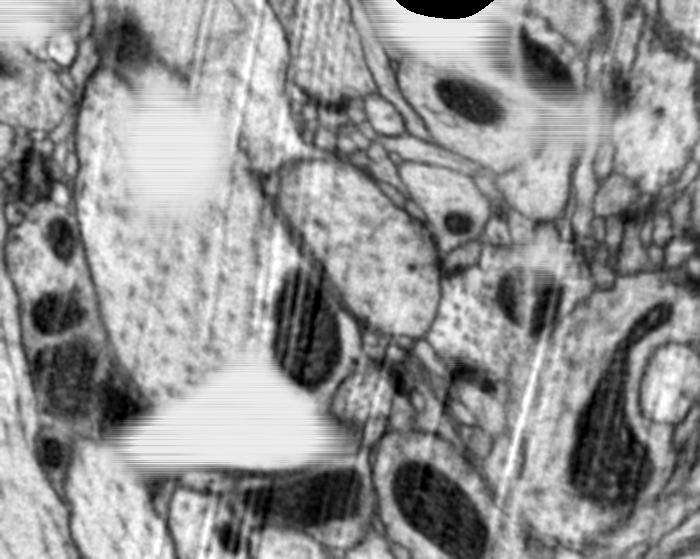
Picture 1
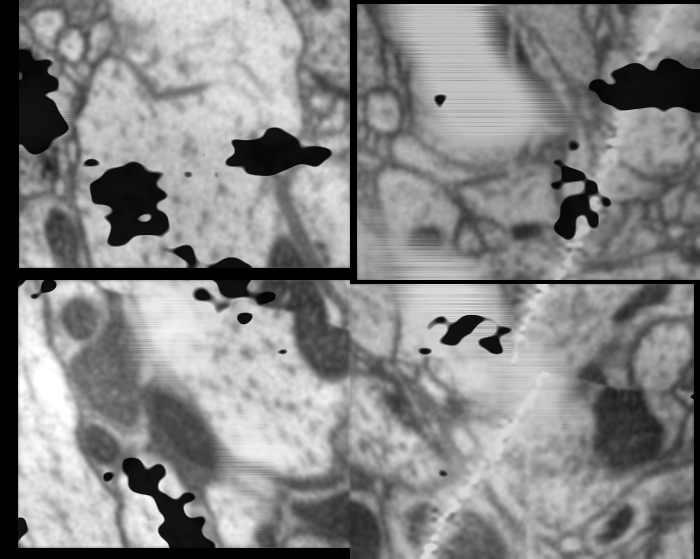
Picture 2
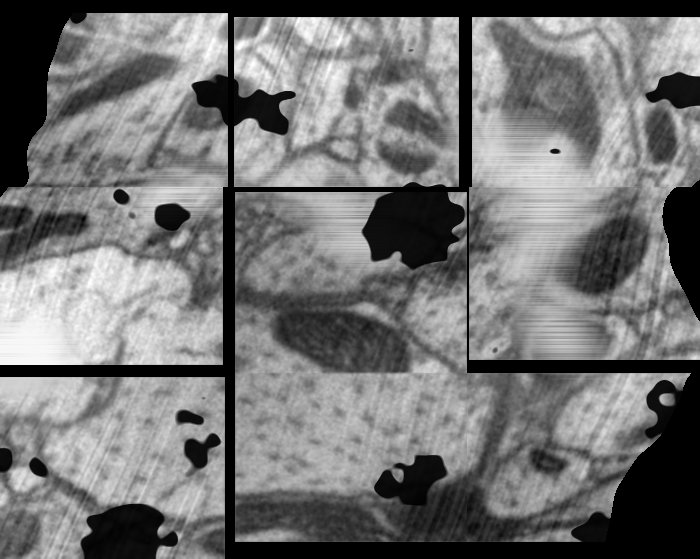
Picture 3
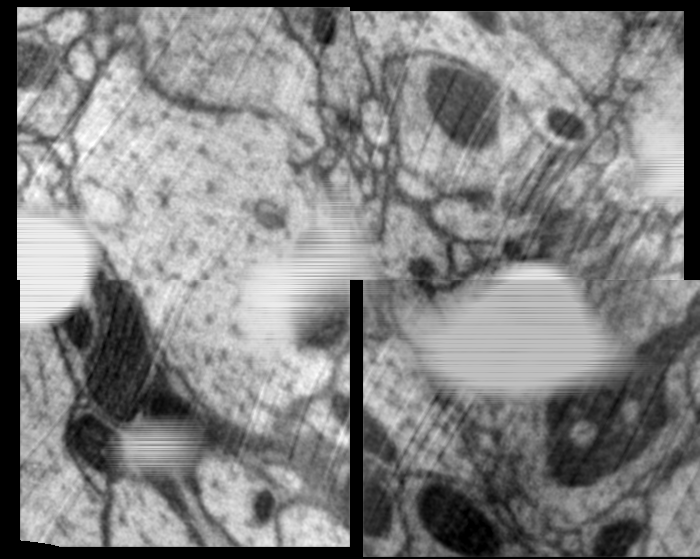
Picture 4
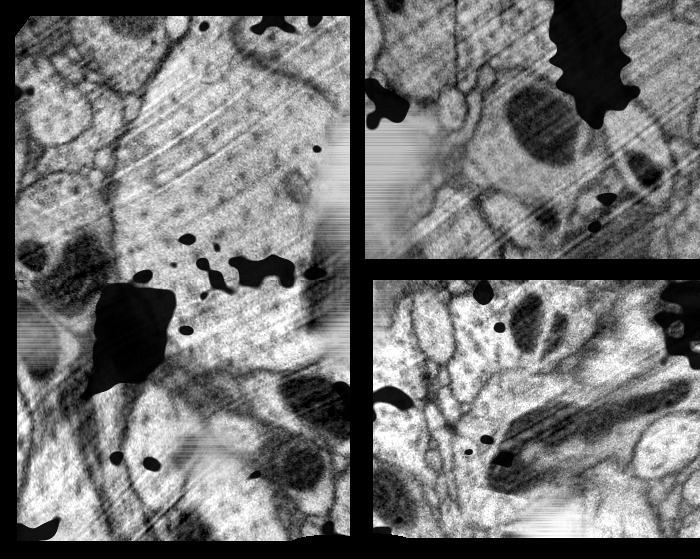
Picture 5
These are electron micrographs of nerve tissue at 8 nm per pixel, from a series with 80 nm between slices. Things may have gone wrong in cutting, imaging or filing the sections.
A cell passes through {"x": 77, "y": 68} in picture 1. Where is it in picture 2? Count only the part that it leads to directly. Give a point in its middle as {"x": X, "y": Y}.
{"x": 100, "y": 38}

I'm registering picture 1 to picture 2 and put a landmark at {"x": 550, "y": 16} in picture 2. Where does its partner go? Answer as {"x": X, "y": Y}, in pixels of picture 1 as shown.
{"x": 568, "y": 0}

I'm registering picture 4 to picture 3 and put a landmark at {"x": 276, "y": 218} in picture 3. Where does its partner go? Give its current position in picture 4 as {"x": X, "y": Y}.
{"x": 363, "y": 209}

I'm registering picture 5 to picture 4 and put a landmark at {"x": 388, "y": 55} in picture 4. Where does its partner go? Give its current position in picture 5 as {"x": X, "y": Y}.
{"x": 483, "y": 57}

